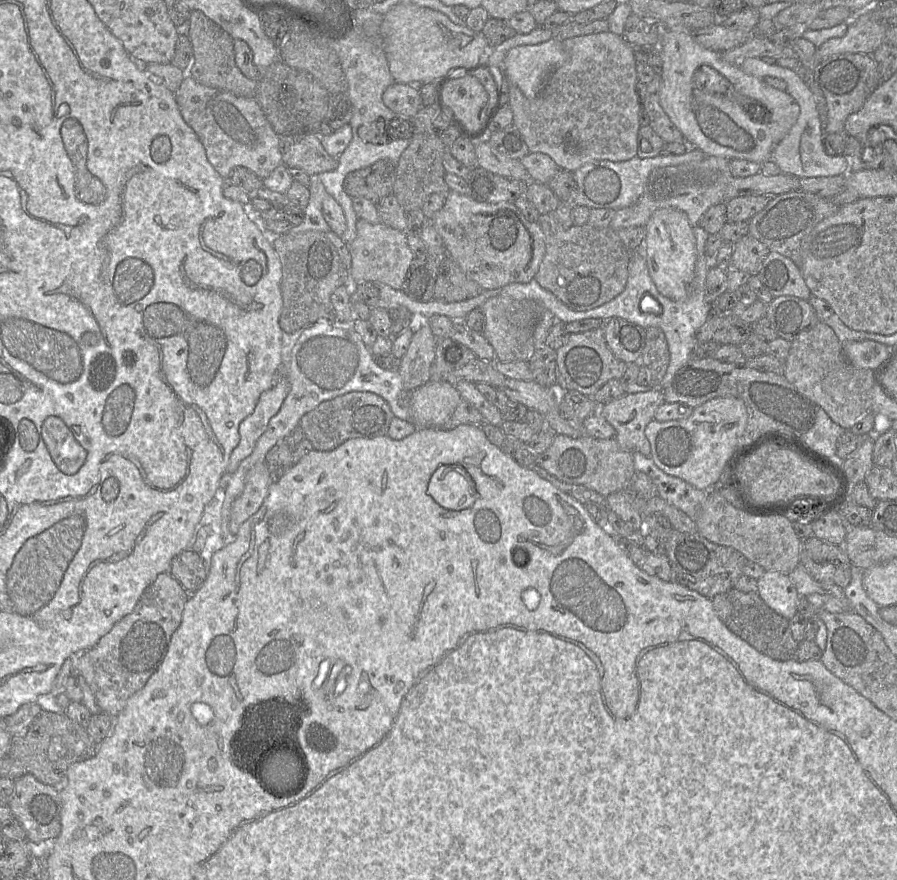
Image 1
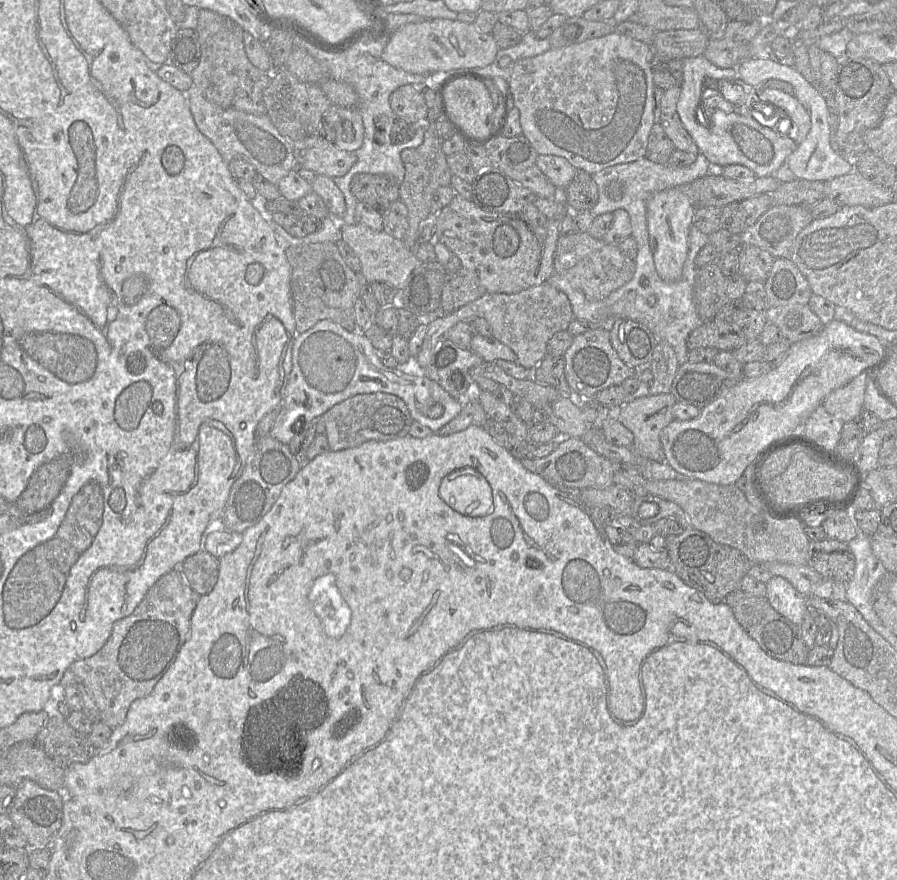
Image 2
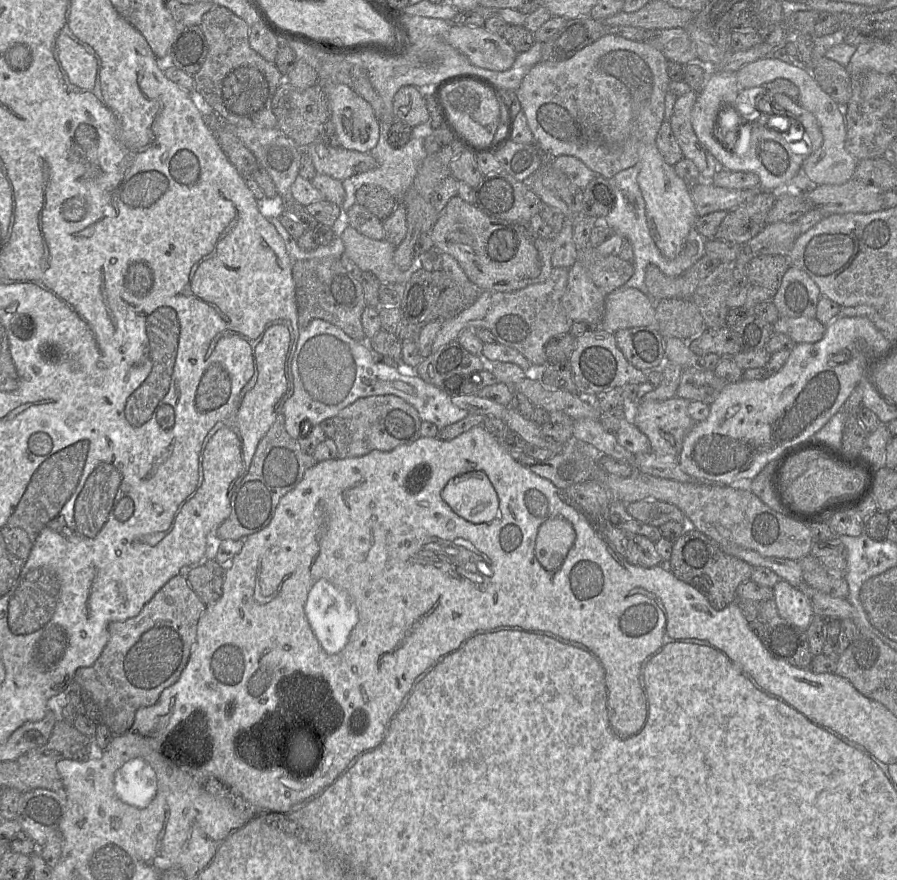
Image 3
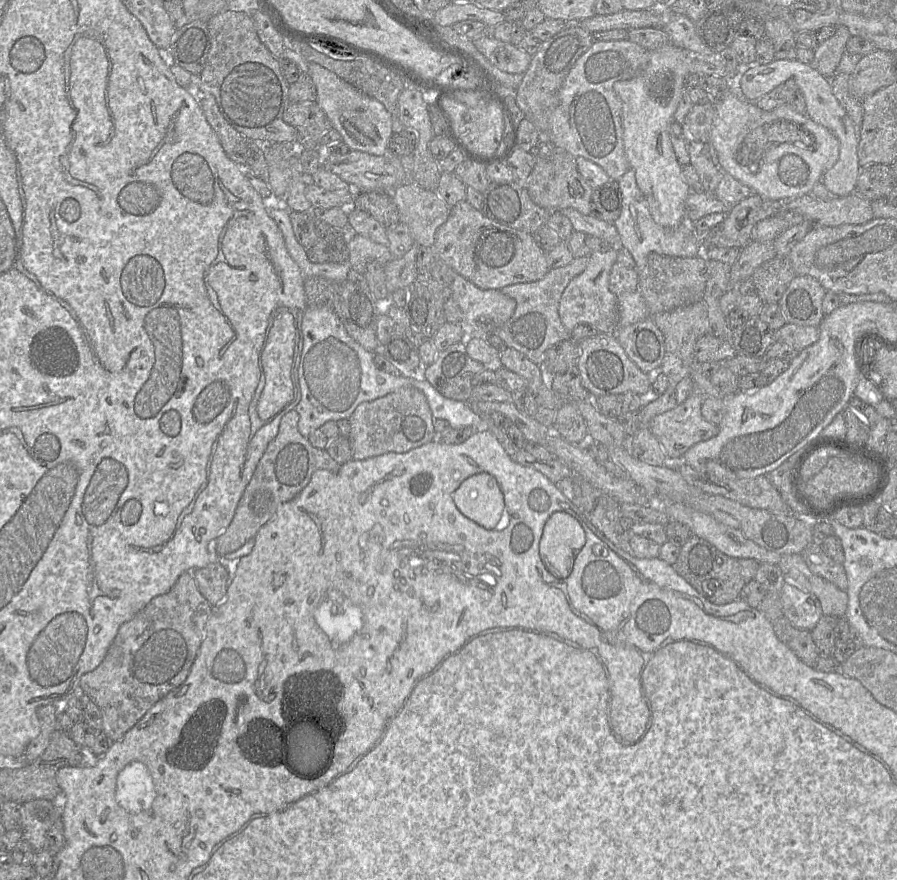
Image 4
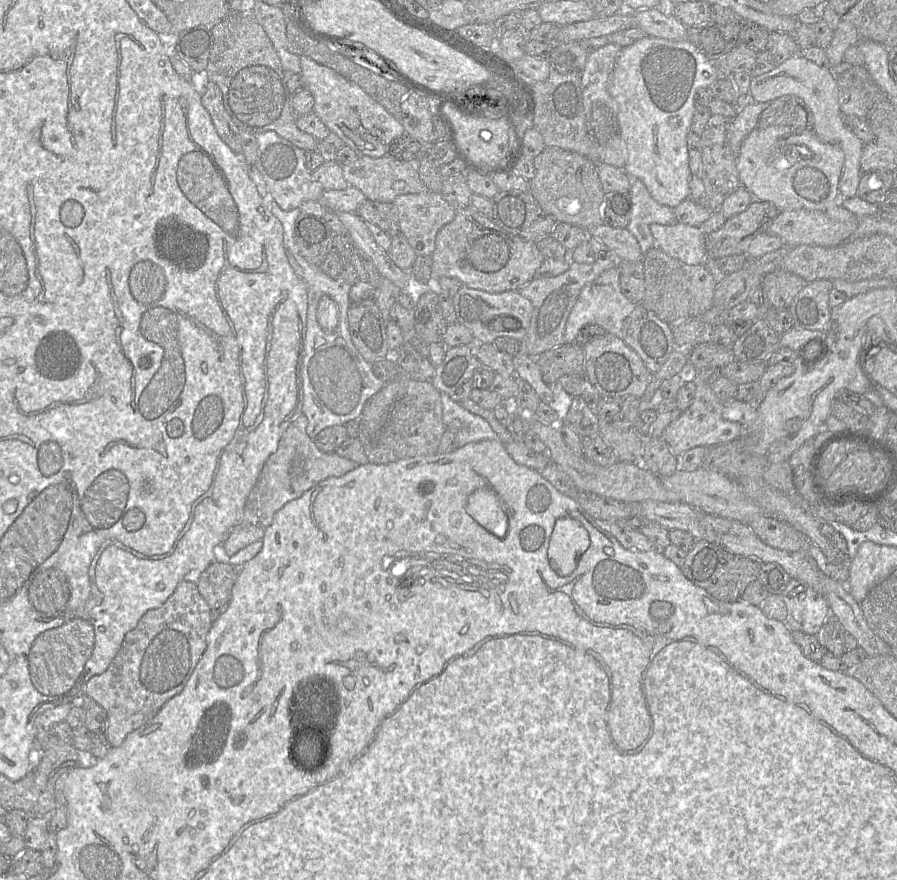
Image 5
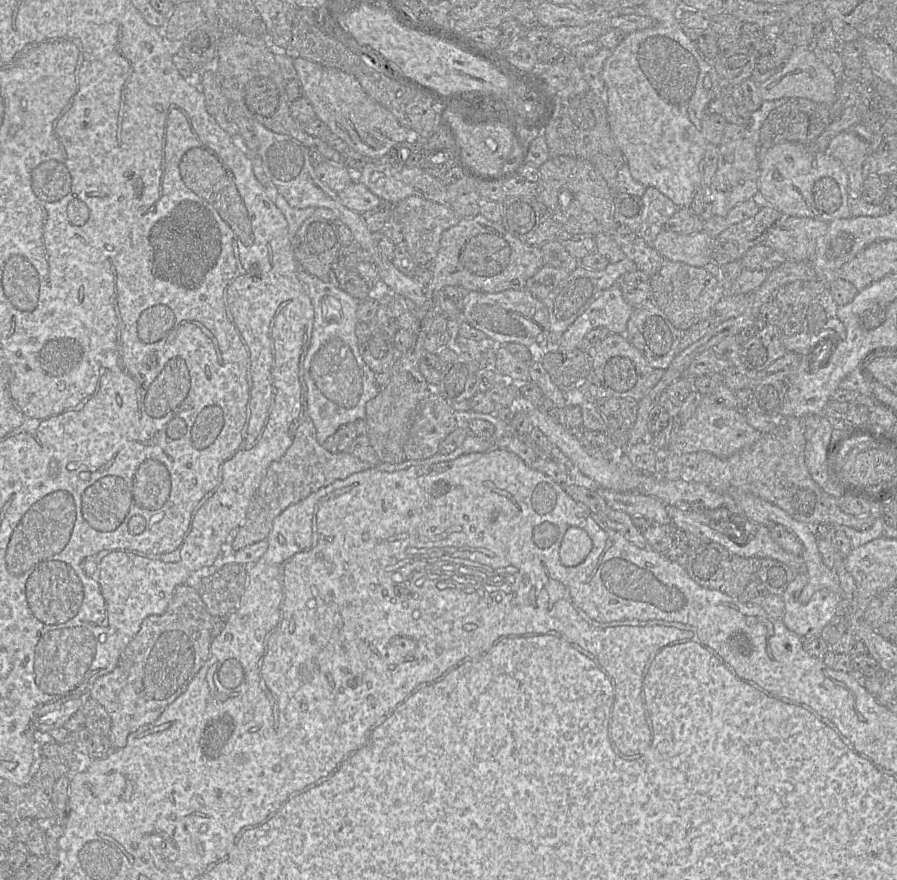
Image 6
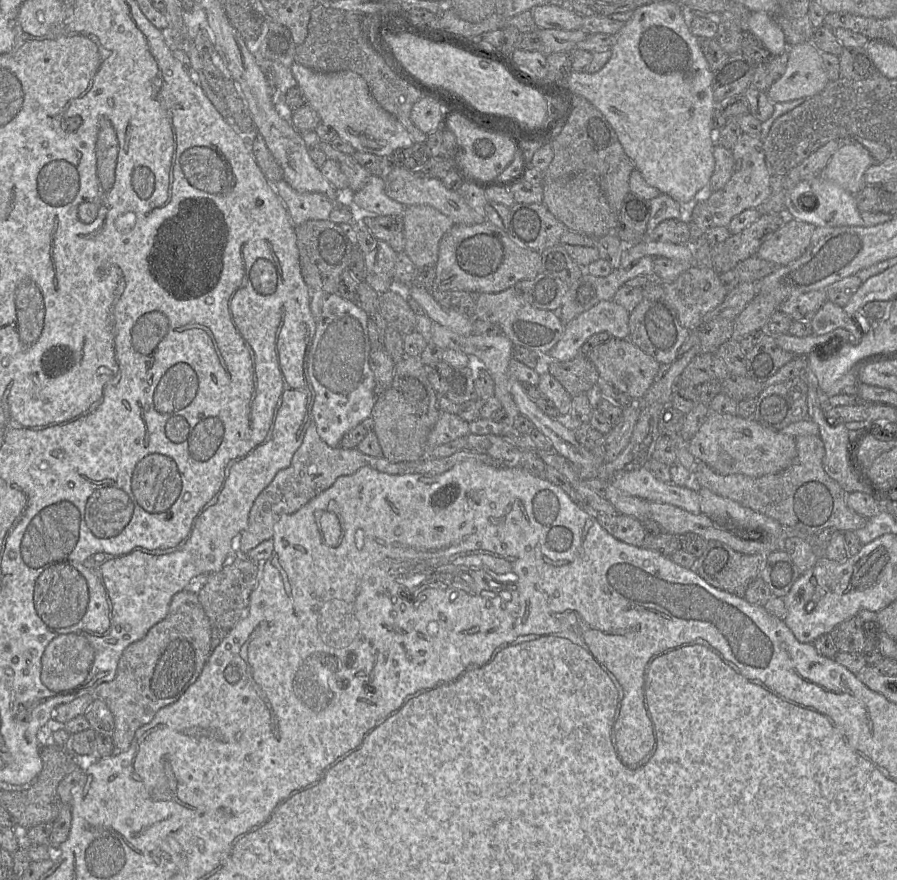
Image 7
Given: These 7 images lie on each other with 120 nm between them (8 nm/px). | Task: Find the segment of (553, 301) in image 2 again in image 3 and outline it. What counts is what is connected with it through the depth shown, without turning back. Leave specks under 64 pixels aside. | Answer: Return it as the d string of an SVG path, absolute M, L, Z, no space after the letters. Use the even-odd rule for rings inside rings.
M553 267L550 276L544 282L531 284L513 292L481 292L468 308L454 318L445 319L433 342L432 352L457 340L465 329L485 328L491 331L496 342L516 349L532 366L546 364L546 343L556 335L570 333L574 323L561 305L568 274L568 268Z

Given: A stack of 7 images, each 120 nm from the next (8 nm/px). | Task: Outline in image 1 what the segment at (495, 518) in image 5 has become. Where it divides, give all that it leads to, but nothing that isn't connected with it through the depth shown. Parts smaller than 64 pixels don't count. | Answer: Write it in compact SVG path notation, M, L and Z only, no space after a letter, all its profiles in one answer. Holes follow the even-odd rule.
M441 466L430 478L427 492L442 507L464 510L477 498L476 486L471 476L461 466Z

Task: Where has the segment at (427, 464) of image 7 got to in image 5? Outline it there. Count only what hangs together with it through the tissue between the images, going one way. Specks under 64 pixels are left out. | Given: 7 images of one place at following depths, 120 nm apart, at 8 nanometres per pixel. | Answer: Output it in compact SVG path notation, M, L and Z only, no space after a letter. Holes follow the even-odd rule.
M303 413L296 417L283 432L277 450L264 463L259 477L247 497L241 521L231 529L222 542L229 557L246 546L262 540L275 513L286 503L299 498L319 482L329 477L341 477L357 466L357 463L341 457L335 452L325 453L319 450L307 435L307 424L307 418Z

